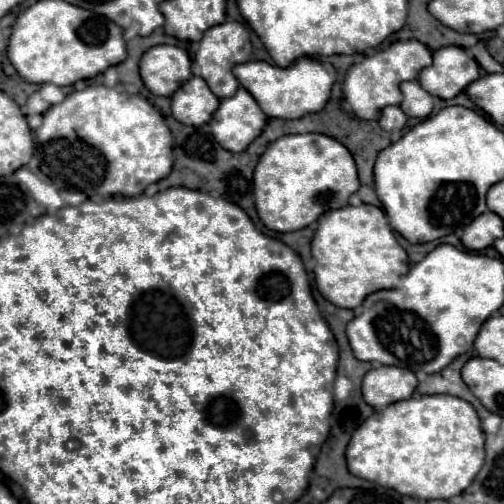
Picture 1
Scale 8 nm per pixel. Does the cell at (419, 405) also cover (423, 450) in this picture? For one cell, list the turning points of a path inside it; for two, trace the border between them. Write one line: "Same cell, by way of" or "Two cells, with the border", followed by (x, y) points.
Same cell, by way of (420, 447)

